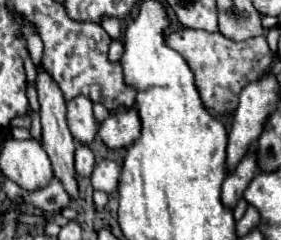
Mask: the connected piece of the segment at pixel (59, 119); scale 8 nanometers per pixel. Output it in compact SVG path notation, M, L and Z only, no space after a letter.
M38 65L36 67L38 75L36 75L36 89L38 89L38 101L40 101L40 119L42 119L42 147L52 163L52 171L54 175L58 175L58 179L62 179L68 195L74 199L78 195L78 187L76 187L76 175L74 175L74 151L76 151L76 143L74 137L66 125L66 101L62 97L62 91L58 87L58 83L50 77L50 73Z

